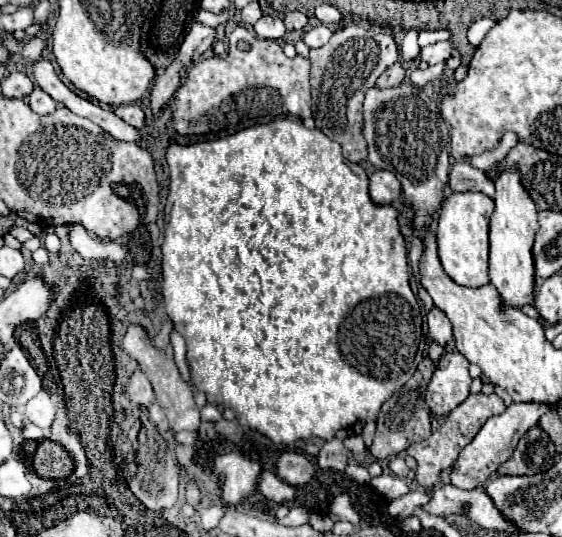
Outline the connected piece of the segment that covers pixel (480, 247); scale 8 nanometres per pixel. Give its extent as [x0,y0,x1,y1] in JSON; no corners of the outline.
[437,193,495,287]

